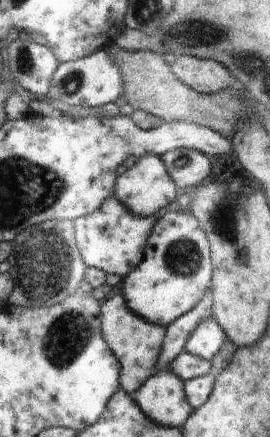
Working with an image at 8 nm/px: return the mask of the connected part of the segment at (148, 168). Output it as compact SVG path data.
M146 154L140 156L134 165L117 176L113 196L116 196L126 208L130 208L136 216L161 215L168 208L172 208L176 202L176 190L179 190L170 178L170 174L164 168L164 162L160 156Z

